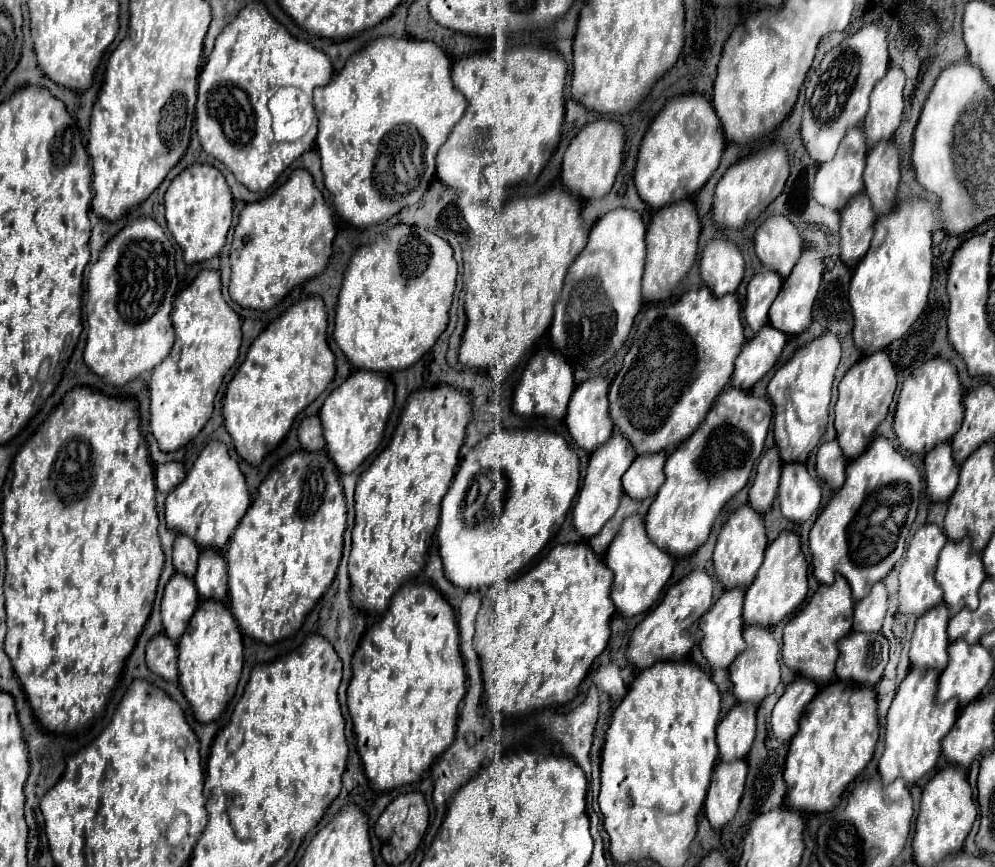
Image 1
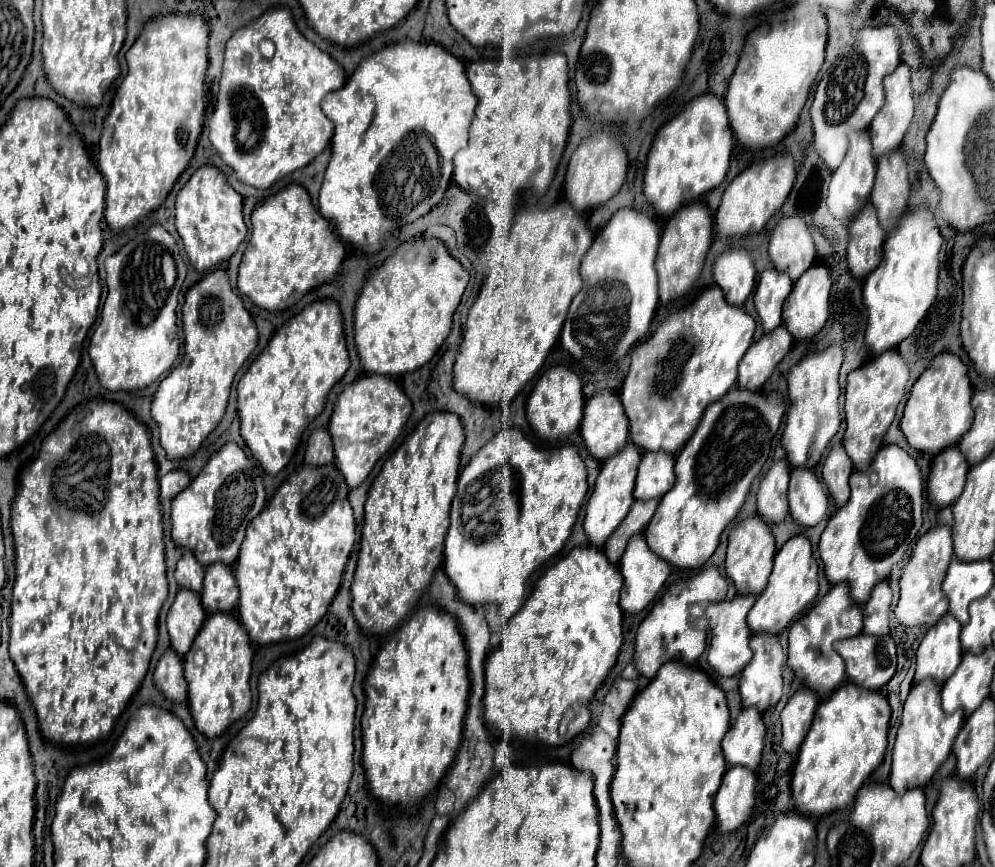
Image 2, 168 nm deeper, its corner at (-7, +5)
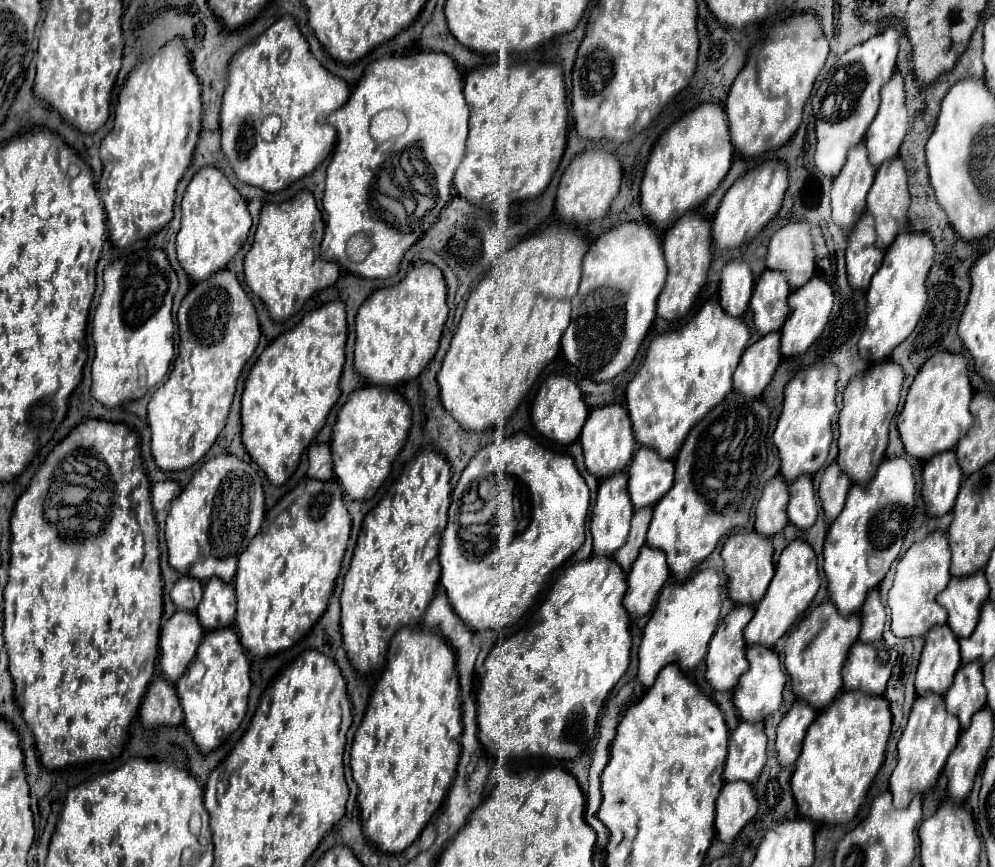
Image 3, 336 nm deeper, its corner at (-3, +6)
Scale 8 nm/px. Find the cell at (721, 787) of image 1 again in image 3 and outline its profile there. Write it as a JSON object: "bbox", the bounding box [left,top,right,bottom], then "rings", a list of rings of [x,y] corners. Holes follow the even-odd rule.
{"bbox":[715,782,757,844],"rings":[[[727,782],[717,800],[715,828],[725,844],[733,844],[739,832],[757,814],[757,798],[749,782]]]}

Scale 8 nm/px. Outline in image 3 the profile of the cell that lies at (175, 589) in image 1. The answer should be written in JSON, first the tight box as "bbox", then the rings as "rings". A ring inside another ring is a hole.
{"bbox":[161,610,203,684],"rings":[[[177,610],[169,622],[161,630],[161,674],[169,678],[173,684],[181,674],[185,674],[185,666],[189,666],[189,658],[197,654],[197,646],[201,644],[203,628],[197,622],[197,616],[191,612]]]}

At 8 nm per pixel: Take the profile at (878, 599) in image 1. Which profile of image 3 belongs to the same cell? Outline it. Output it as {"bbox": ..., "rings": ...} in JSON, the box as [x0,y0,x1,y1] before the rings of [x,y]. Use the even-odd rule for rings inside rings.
{"bbox":[859,588,885,642],"rings":[[[877,588],[869,592],[869,596],[861,608],[861,622],[863,622],[861,634],[859,634],[861,642],[881,640],[883,626],[885,626],[885,608],[881,604]]]}

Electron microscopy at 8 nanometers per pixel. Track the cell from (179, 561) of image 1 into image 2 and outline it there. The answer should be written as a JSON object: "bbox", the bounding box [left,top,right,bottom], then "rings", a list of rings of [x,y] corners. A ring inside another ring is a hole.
{"bbox":[175,551,205,593],"rings":[[[185,551],[175,569],[175,579],[179,587],[199,593],[203,587],[203,575],[205,575],[205,567],[201,567],[201,563],[197,563],[197,559],[193,559],[189,551]]]}

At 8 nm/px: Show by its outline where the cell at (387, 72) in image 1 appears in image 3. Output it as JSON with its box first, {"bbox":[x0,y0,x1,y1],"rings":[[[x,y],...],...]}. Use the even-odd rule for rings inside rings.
{"bbox":[321,52,469,278],"rings":[[[419,52],[413,56],[381,58],[365,70],[363,78],[357,82],[347,104],[335,110],[329,116],[329,122],[335,126],[339,136],[335,152],[327,166],[327,182],[323,198],[323,206],[327,210],[327,224],[325,224],[325,238],[321,242],[321,256],[325,260],[337,262],[341,268],[361,278],[389,278],[399,270],[405,252],[435,224],[439,212],[451,200],[453,174],[461,158],[465,156],[467,122],[469,122],[469,106],[463,96],[463,76],[447,54]],[[379,110],[390,111],[406,121],[405,134],[401,134],[395,142],[379,144],[371,138],[369,122]],[[409,180],[413,180],[413,184]],[[401,186],[407,186],[409,192],[403,192]],[[417,192],[427,196],[429,204],[403,204],[403,200],[413,198]],[[357,234],[365,236],[373,244],[373,250],[361,262],[351,260],[347,254],[347,244]]]}

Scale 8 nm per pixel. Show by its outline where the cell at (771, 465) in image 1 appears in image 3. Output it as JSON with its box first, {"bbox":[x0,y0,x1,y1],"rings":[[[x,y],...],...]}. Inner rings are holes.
{"bbox":[755,476,789,538],"rings":[[[775,476],[767,482],[761,500],[755,508],[755,530],[771,538],[787,526],[787,502],[789,502],[789,484]]]}

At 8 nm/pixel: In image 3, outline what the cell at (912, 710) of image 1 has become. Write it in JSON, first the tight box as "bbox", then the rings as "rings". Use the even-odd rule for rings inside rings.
{"bbox":[889,694,961,808],"rings":[[[925,694],[915,700],[913,710],[909,714],[909,722],[897,744],[899,764],[889,778],[889,790],[893,794],[895,808],[909,806],[913,796],[923,794],[935,786],[949,754],[953,752],[953,746],[957,744],[959,734],[961,734],[961,726],[957,718],[953,718],[953,714],[945,710],[945,700],[941,696]]]}

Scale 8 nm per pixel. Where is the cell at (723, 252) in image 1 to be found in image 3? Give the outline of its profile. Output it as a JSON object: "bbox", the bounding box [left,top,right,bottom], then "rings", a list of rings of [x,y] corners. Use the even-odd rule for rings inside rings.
{"bbox":[719,260,753,318],"rings":[[[731,260],[723,268],[719,284],[719,302],[723,310],[733,318],[741,318],[741,314],[749,306],[751,294],[753,294],[753,274],[749,264],[743,260]]]}

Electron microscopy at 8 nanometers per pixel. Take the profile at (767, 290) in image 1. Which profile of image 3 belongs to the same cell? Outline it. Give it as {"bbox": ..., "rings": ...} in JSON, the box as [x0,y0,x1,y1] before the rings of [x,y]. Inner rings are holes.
{"bbox":[751,270,789,336],"rings":[[[765,270],[759,278],[753,298],[751,298],[751,310],[753,310],[753,322],[761,336],[769,332],[779,332],[787,314],[789,314],[789,284],[785,274],[779,274],[775,270]]]}

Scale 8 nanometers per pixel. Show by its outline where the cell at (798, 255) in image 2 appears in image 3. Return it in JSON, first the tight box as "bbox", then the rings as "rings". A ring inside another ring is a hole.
{"bbox":[767,222,815,290],"rings":[[[789,222],[773,234],[767,250],[767,268],[783,272],[789,278],[791,290],[813,278],[815,252],[807,222]]]}

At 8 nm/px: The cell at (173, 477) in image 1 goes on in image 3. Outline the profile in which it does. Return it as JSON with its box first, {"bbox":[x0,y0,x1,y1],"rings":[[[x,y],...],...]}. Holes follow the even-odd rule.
{"bbox":[151,482,181,512],"rings":[[[159,482],[153,486],[151,490],[151,498],[153,498],[153,508],[155,512],[161,510],[169,510],[171,502],[181,494],[181,486],[177,482]]]}

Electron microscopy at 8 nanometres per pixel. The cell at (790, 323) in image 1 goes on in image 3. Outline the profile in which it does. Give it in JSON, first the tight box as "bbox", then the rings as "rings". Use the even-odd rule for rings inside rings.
{"bbox":[781,276,833,356],"rings":[[[813,276],[805,286],[801,286],[799,290],[791,292],[789,296],[789,306],[791,306],[791,314],[781,330],[781,354],[783,356],[799,356],[805,354],[807,348],[815,342],[815,338],[823,332],[831,308],[833,308],[833,290],[829,288],[829,284],[821,278],[821,276]]]}

